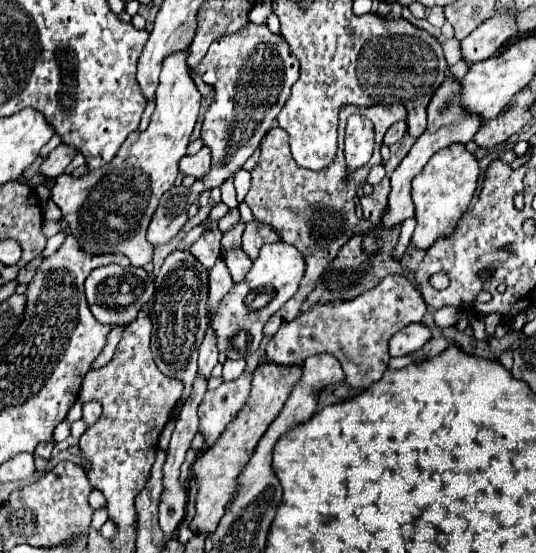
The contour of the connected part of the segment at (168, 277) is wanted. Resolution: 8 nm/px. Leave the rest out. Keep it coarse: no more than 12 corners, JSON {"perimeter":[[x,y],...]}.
{"perimeter":[[173,251],[147,303],[153,361],[185,387],[207,331],[205,267]]}

